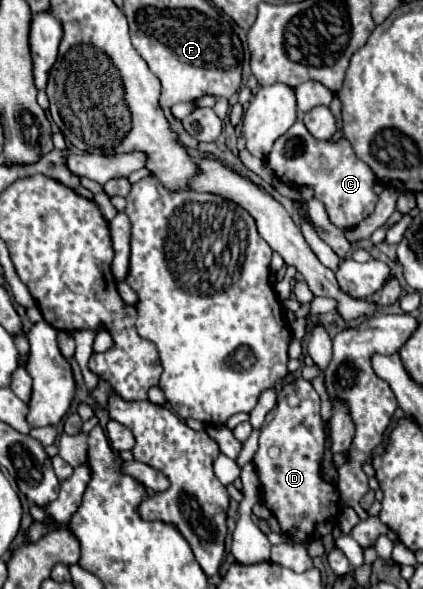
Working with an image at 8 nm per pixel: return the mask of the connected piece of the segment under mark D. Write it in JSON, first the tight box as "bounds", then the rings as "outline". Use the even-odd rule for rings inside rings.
{"bounds":[253,378,339,572],"outline":[[[297,378],[281,388],[277,394],[275,408],[265,416],[259,436],[259,450],[253,456],[253,464],[261,482],[263,504],[271,510],[281,526],[281,534],[287,538],[285,544],[271,548],[271,562],[303,572],[313,568],[313,560],[307,554],[307,542],[313,538],[319,522],[329,522],[339,514],[339,496],[333,484],[321,478],[321,460],[325,452],[325,428],[319,414],[319,394],[311,382]],[[287,398],[299,398],[299,404],[291,408]]]}

